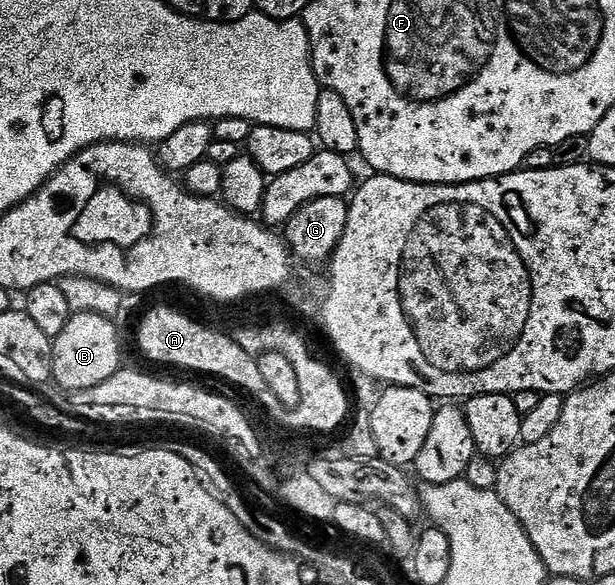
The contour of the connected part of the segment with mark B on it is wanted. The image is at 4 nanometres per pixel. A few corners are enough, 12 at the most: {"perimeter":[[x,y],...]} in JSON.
{"perimeter":[[73,313],[53,339],[51,375],[66,392],[122,368],[117,324]]}

